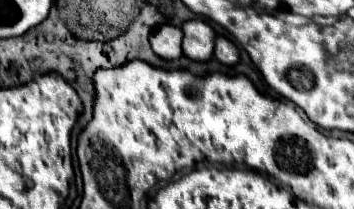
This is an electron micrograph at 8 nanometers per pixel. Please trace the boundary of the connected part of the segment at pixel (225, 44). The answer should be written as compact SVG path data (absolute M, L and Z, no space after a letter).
M219 36L215 42L215 58L225 66L235 66L239 62L239 52L237 52L233 42Z

